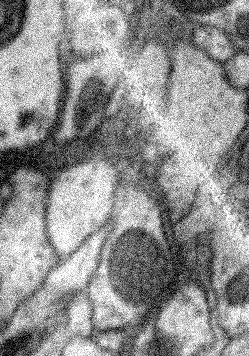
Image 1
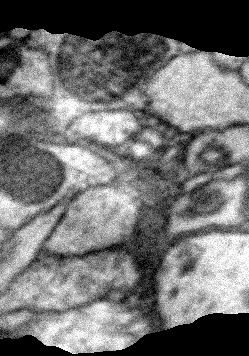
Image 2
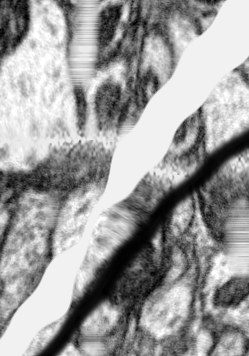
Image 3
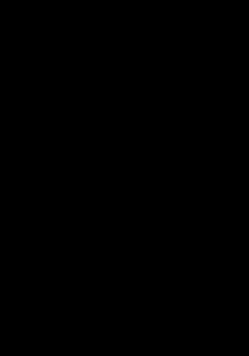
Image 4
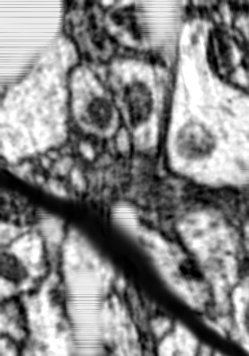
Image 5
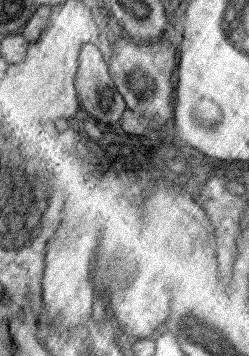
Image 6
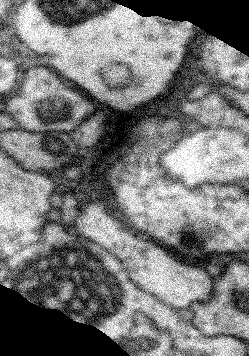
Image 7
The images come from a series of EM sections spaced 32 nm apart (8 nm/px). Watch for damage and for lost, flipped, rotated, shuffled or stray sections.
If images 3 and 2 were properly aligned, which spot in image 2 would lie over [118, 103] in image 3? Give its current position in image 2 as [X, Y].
[209, 191]

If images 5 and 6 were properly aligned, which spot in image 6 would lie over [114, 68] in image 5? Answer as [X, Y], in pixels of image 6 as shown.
[118, 53]

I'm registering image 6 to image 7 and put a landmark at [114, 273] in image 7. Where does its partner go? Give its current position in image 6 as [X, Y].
[42, 224]

